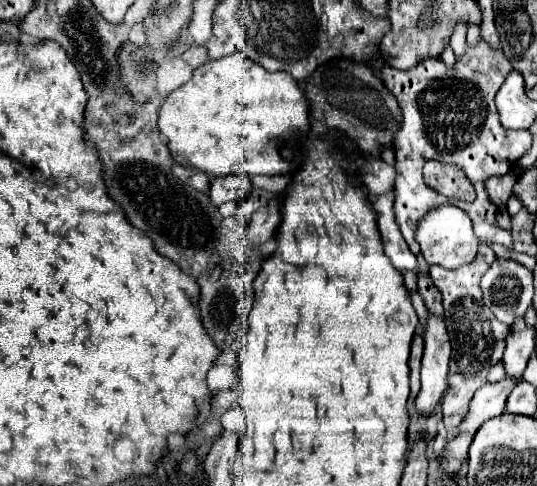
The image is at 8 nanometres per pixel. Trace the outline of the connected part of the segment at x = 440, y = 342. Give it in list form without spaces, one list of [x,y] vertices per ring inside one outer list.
[[[427,312],[427,324],[421,328],[421,334],[425,340],[425,352],[421,364],[421,392],[417,396],[417,408],[431,412],[447,390],[451,344],[443,316]]]

